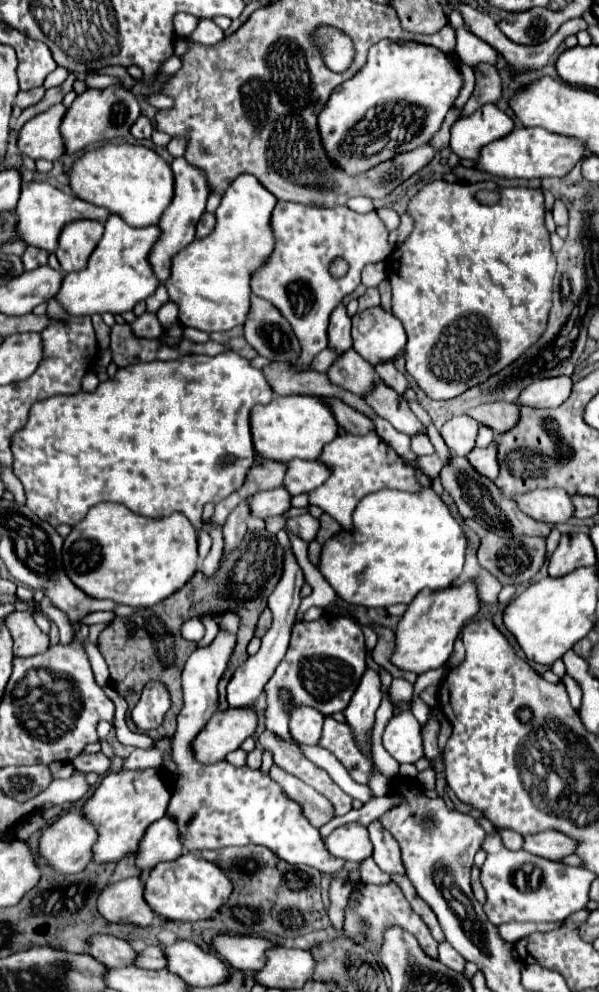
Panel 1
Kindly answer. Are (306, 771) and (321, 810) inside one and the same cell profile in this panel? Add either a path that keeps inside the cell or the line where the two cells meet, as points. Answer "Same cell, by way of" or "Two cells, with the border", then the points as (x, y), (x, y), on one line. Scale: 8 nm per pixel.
Two cells, with the border (274, 764), (283, 768), (292, 776), (299, 778), (308, 786), (314, 788), (314, 790), (317, 790), (322, 796), (325, 796), (333, 806), (334, 817)

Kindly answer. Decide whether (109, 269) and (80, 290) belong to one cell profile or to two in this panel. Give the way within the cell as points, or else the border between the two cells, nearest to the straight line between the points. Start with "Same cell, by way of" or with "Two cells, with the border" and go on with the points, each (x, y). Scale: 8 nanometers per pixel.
Same cell, by way of (97, 286)

